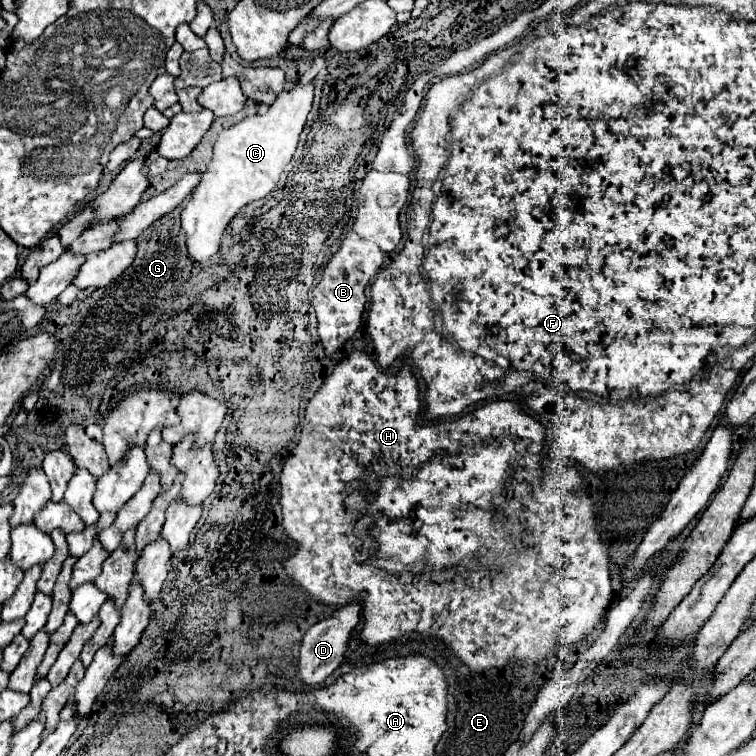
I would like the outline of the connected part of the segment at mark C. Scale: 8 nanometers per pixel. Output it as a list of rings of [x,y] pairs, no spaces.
[[[314,82],[290,84],[268,106],[266,114],[256,114],[240,120],[228,130],[222,130],[214,142],[214,154],[208,170],[182,212],[182,228],[188,236],[186,246],[194,262],[204,262],[220,248],[220,238],[232,216],[246,204],[270,194],[296,152],[298,136],[306,124],[306,116],[314,100]]]

